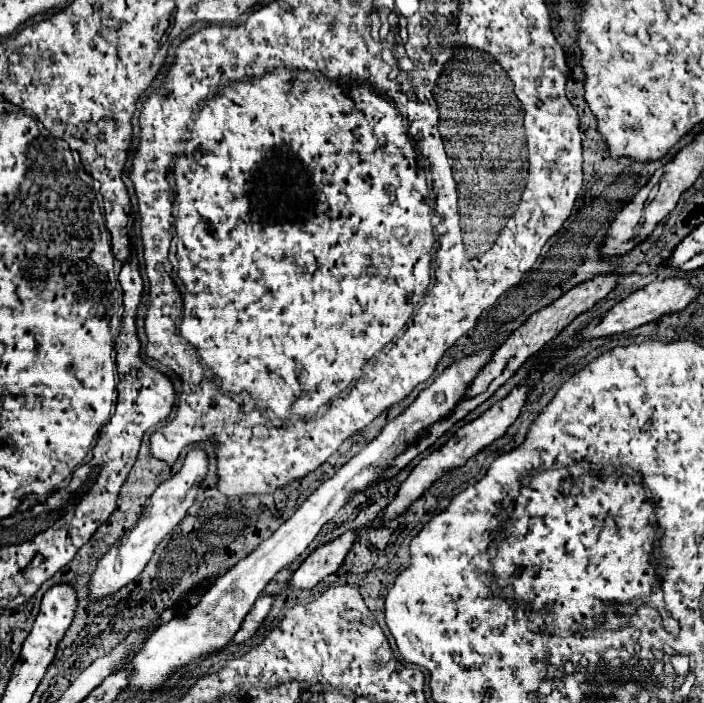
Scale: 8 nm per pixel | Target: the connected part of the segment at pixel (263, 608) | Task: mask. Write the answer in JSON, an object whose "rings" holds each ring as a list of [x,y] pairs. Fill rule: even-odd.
{"rings":[[[262,595],[262,597],[256,599],[256,603],[254,603],[254,607],[250,609],[248,617],[244,617],[244,625],[236,631],[236,637],[232,639],[232,643],[240,645],[240,643],[248,641],[248,639],[258,631],[258,627],[264,623],[266,615],[270,613],[270,609],[272,609],[272,605],[274,605],[274,599],[276,599],[274,595]]]}

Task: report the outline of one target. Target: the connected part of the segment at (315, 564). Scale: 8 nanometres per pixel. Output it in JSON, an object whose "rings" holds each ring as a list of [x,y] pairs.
{"rings":[[[350,529],[344,535],[336,537],[334,541],[328,541],[328,543],[316,547],[302,561],[302,565],[294,571],[292,579],[288,581],[288,587],[292,587],[292,589],[312,589],[322,579],[336,573],[342,567],[348,553],[352,551],[358,535],[360,535],[358,529]]]}

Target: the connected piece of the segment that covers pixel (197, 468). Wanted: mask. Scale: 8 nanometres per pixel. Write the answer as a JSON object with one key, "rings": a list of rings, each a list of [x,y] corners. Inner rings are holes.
{"rings":[[[196,447],[190,449],[184,465],[180,467],[180,471],[170,477],[168,481],[160,483],[158,489],[152,493],[152,497],[146,503],[146,509],[140,517],[140,521],[132,527],[132,531],[128,531],[98,563],[98,569],[94,571],[94,575],[90,577],[90,599],[100,599],[106,597],[118,589],[122,589],[124,585],[128,585],[130,581],[136,579],[136,575],[140,575],[140,571],[146,567],[146,563],[150,561],[154,549],[160,545],[160,541],[184,519],[186,511],[194,505],[196,495],[202,487],[202,481],[208,473],[208,455],[204,449]]]}

